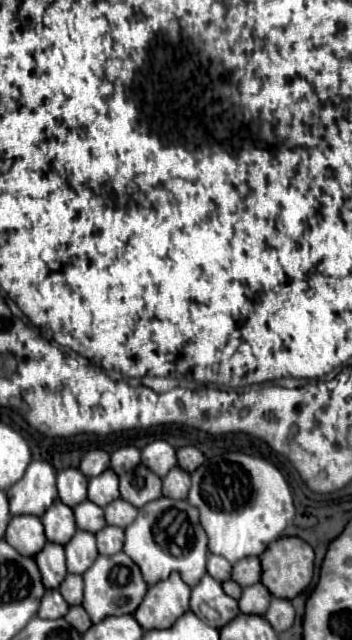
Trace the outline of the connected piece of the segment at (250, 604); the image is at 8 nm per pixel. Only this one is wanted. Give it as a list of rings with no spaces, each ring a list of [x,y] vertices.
[[[256,583],[256,585],[250,585],[242,591],[242,597],[240,597],[238,605],[240,605],[242,613],[264,615],[268,605],[270,605],[270,599],[272,599],[270,591],[262,583]]]

